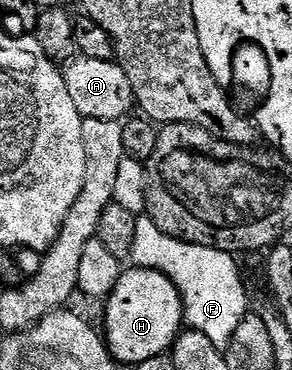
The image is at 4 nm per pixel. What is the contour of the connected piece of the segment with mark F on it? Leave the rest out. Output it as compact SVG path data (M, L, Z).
M147 218L136 221L131 263L166 274L180 292L185 325L193 332L206 334L206 338L221 350L227 349L230 338L234 338L234 330L238 330L238 322L250 312L248 288L236 260L233 253L170 238L170 234L162 234L162 230Z

